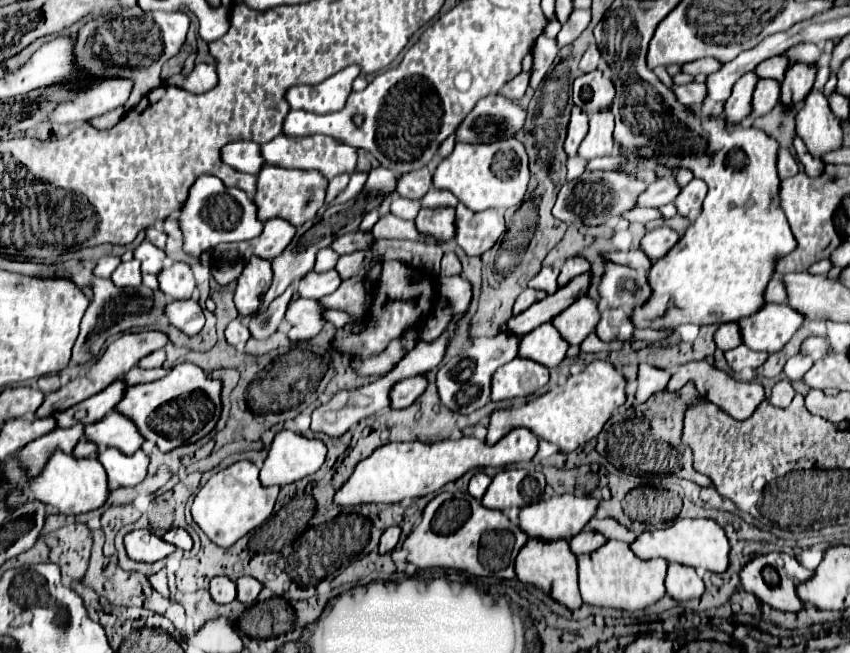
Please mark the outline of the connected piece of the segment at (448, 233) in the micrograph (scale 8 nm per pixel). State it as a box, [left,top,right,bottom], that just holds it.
[415,207,455,243]

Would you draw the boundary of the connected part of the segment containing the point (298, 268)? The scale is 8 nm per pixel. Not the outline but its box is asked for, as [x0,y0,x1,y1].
[261,167,395,313]

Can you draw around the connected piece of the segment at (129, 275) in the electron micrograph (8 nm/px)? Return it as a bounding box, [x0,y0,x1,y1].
[111,259,141,287]

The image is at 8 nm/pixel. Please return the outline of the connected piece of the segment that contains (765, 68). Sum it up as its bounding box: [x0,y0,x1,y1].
[755,55,789,81]

